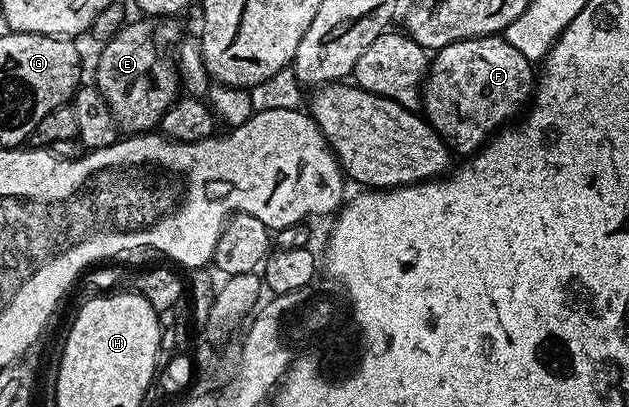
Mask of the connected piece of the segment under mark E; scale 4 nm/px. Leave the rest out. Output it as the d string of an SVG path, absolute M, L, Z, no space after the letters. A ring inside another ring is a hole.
M142 17L139 20L139 23L127 22L106 41L98 59L96 86L122 133L153 132L180 95L178 69L172 65L171 52L166 52L166 46L179 38L179 20L174 17Z

